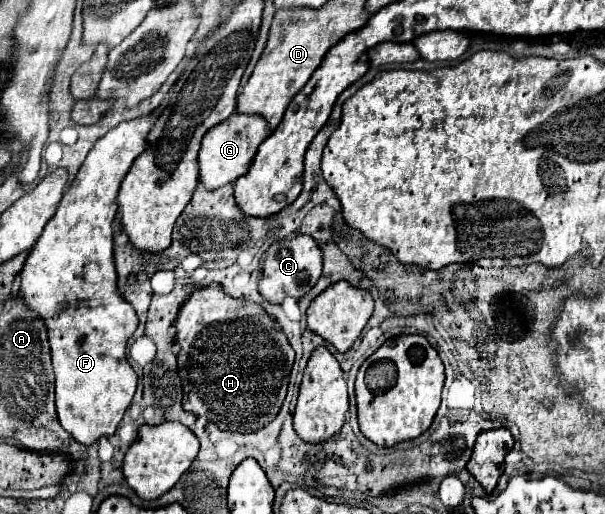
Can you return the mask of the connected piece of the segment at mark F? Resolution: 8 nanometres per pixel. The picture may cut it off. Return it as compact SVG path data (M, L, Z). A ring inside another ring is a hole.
M159 108L139 118L121 122L95 142L75 180L63 194L55 216L47 222L41 238L31 248L19 272L19 296L25 306L29 306L45 322L47 328L55 372L55 404L59 422L81 444L93 444L101 436L113 434L137 388L137 374L127 360L127 342L137 330L137 314L117 292L117 272L113 264L113 220L117 214L115 196L121 180L125 178L131 162L145 150L147 134L157 116Z

